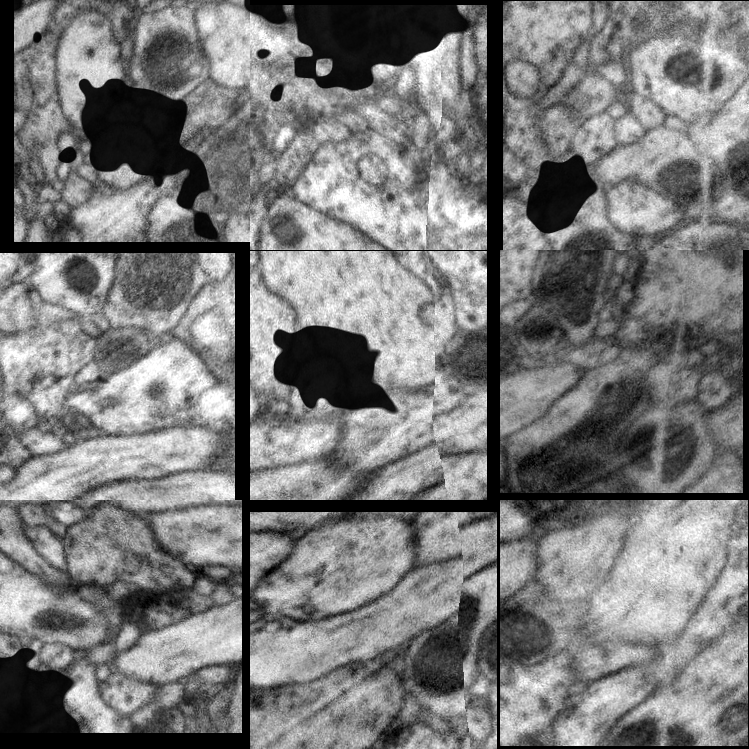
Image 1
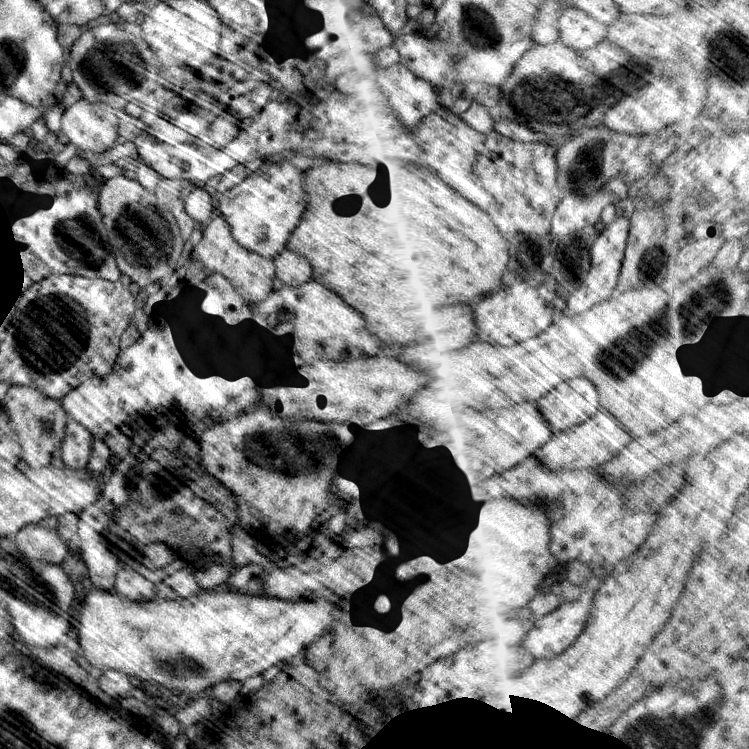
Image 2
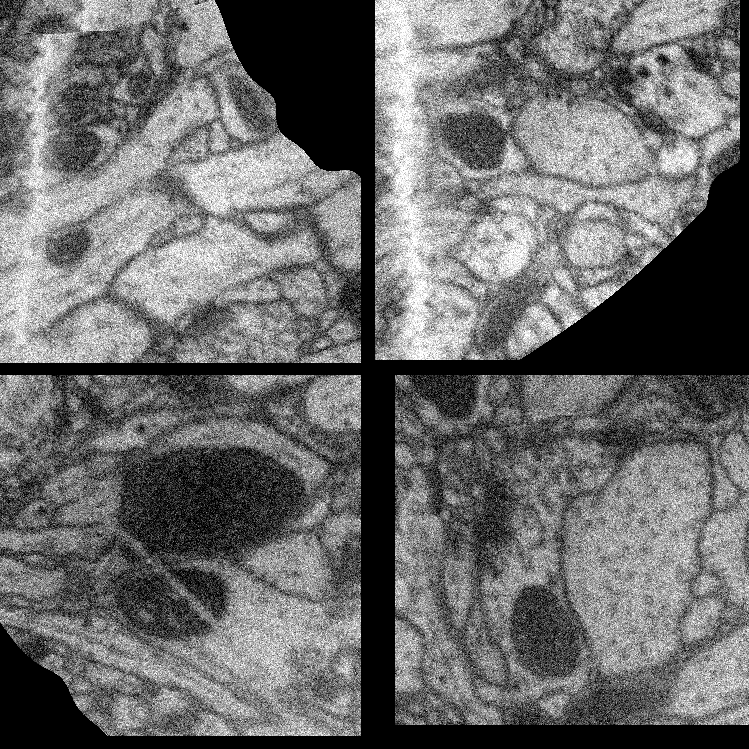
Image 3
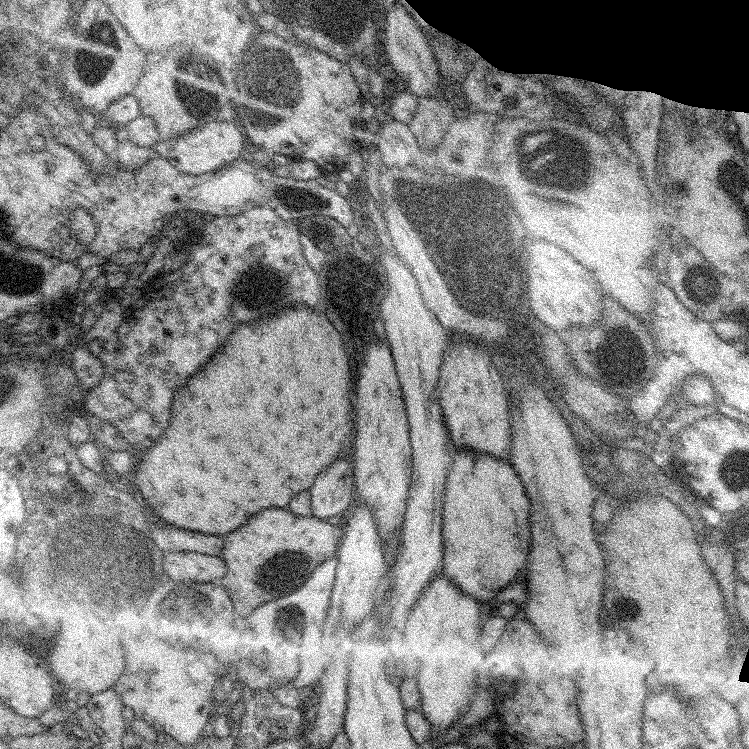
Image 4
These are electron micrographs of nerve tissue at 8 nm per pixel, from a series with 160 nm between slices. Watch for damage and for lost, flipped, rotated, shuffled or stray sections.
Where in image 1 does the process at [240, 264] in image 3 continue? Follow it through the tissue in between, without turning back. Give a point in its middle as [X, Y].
[222, 537]

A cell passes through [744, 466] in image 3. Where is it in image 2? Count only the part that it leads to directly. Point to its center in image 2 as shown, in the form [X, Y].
[198, 205]

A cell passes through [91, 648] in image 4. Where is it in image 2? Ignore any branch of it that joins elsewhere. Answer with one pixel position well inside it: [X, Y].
[91, 127]

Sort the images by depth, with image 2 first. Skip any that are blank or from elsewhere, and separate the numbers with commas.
2, 1, 4, 3

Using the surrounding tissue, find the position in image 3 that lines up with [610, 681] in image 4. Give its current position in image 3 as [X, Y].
[613, 37]

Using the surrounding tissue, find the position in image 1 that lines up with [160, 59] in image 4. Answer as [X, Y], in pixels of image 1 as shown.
[716, 138]

